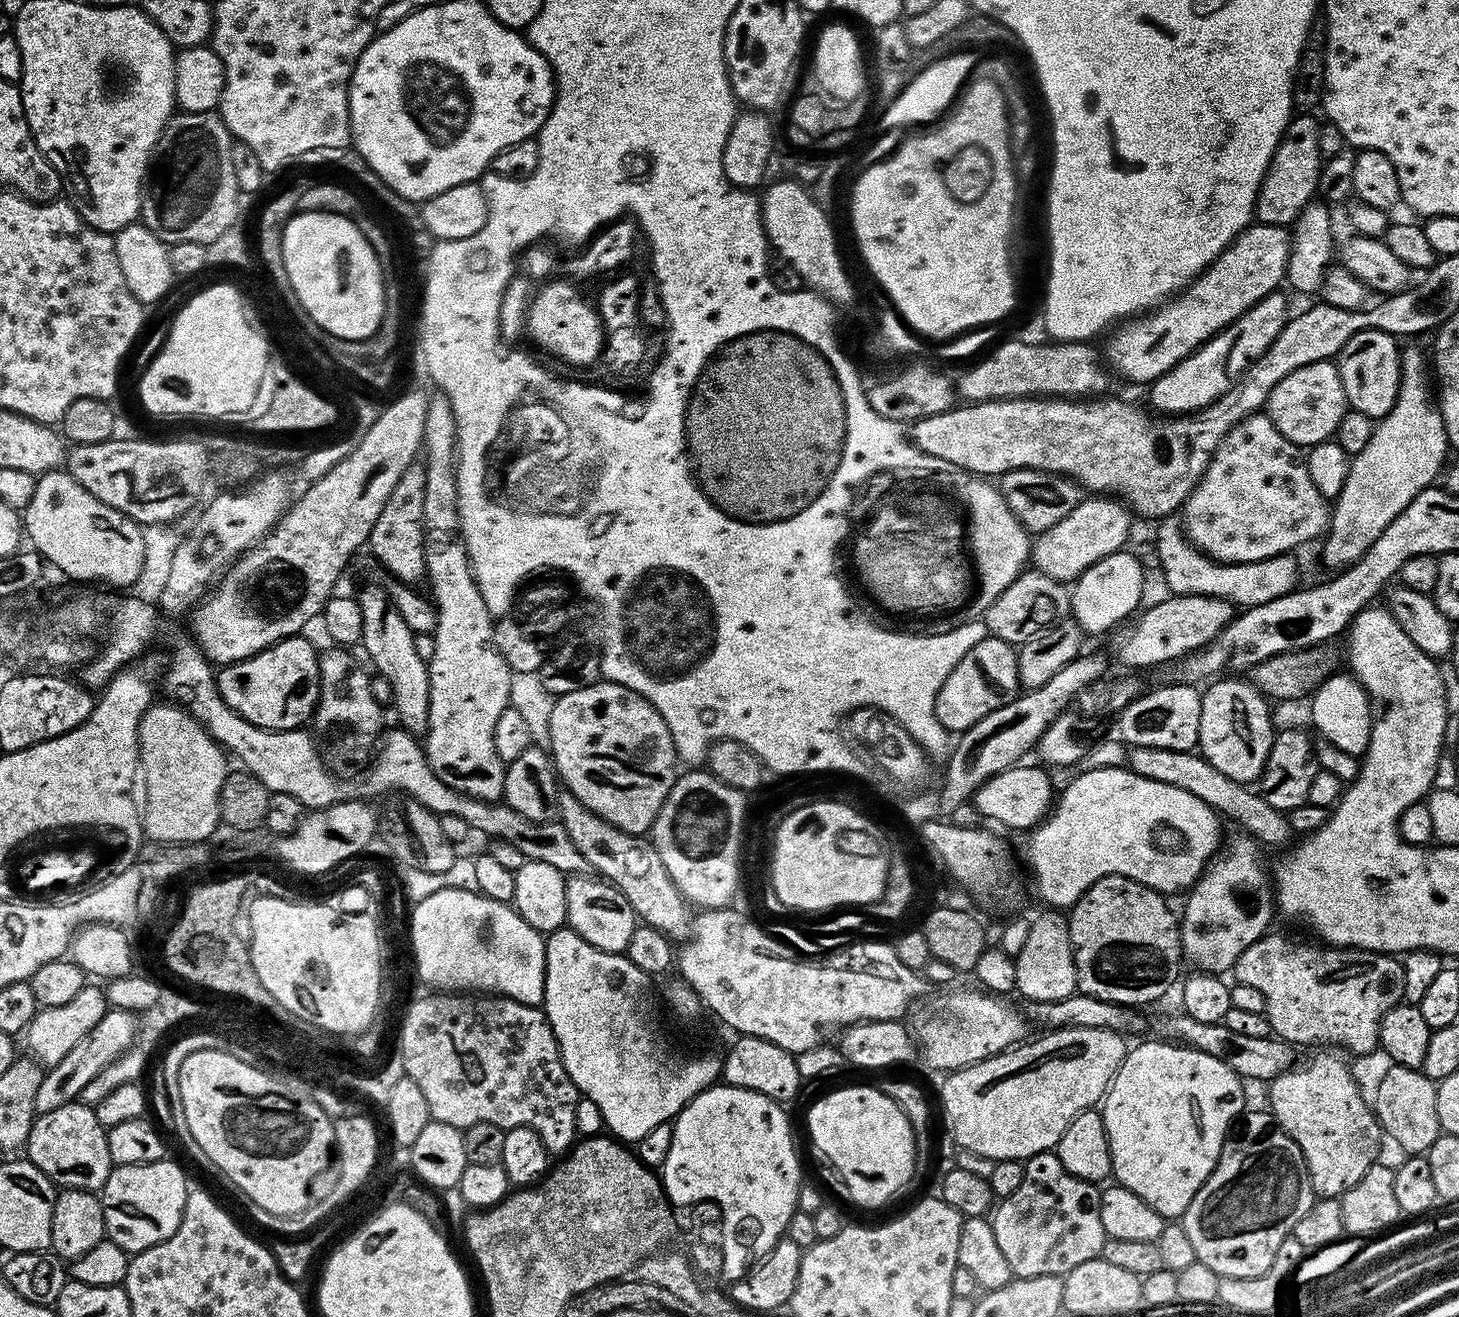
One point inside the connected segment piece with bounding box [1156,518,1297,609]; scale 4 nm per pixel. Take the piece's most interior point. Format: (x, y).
(1188, 572)

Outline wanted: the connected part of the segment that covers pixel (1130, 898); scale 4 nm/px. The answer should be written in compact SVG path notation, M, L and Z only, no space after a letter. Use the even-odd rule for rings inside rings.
M1125 876L1098 878L1090 890L1081 894L1067 918L1072 957L1076 963L1076 987L1083 995L1115 1004L1141 1006L1162 999L1171 990L1172 983L1181 979L1184 951L1180 945L1180 921L1164 900L1167 899L1149 884L1134 882Z

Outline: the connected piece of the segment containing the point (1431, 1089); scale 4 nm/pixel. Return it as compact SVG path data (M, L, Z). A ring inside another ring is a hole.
M1389 1067L1389 1072L1376 1088L1374 1111L1380 1122L1383 1135L1388 1136L1401 1148L1404 1154L1424 1154L1442 1135L1436 1101L1436 1084L1426 1078L1423 1071L1415 1068Z

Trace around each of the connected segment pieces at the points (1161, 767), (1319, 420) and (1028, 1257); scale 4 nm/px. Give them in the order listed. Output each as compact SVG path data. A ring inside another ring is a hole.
M1154 746L1129 747L1126 764L1131 772L1142 778L1150 778L1154 782L1166 782L1166 786L1178 786L1178 790L1186 790L1202 798L1202 802L1209 804L1221 817L1229 816L1230 819L1241 824L1244 827L1241 829L1261 845L1284 843L1287 845L1293 839L1294 831L1288 824L1287 815L1274 810L1274 806L1270 806L1270 802L1266 802L1259 791L1234 782L1226 778L1226 774L1214 770L1214 766L1210 766L1210 762L1206 762L1204 757L1195 751L1162 750Z
M1320 361L1296 368L1293 374L1288 374L1274 386L1266 405L1266 414L1275 428L1300 448L1311 448L1331 439L1347 411L1345 391L1333 361Z
M1055 1151L1034 1154L1029 1160L1023 1161L1023 1166L1022 1182L1018 1188L1009 1196L1003 1197L991 1213L994 1238L1002 1255L1006 1257L1013 1277L1021 1280L1039 1276L1063 1278L1070 1270L1082 1266L1082 1262L1090 1262L1101 1255L1106 1239L1100 1213L1101 1189L1088 1180L1074 1178L1074 1174L1070 1174L1066 1166L1062 1166Z

